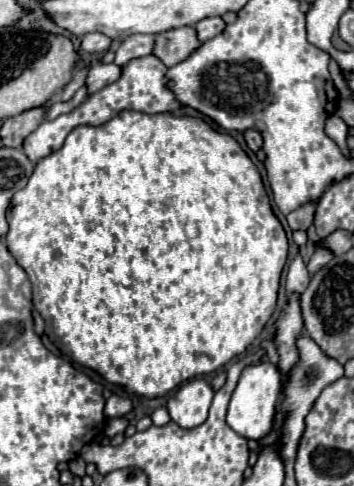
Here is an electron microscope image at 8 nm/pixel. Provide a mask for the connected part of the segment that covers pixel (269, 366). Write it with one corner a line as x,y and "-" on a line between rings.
260,362
260,364
248,364
238,380
238,386
232,394
230,406
228,406
228,418
226,422
230,428
244,438
260,440
266,436
266,432
272,428
272,418
276,414
276,402
280,394
280,372
272,362

